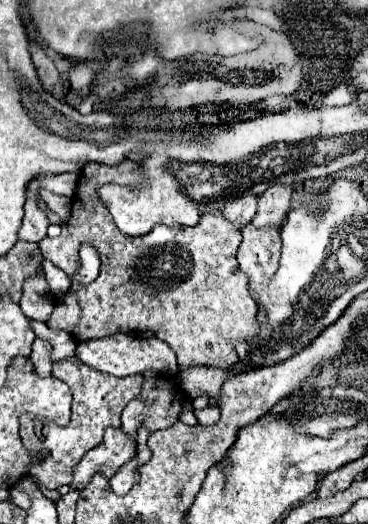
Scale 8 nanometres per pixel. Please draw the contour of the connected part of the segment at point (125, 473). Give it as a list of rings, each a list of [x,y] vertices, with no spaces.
[[[136,450],[136,454],[132,456],[132,460],[128,462],[128,464],[124,464],[124,468],[118,468],[118,472],[110,478],[110,486],[112,486],[112,490],[116,492],[116,494],[120,494],[120,496],[124,496],[132,486],[134,486],[134,468],[136,468],[136,464],[138,464],[138,450]]]

